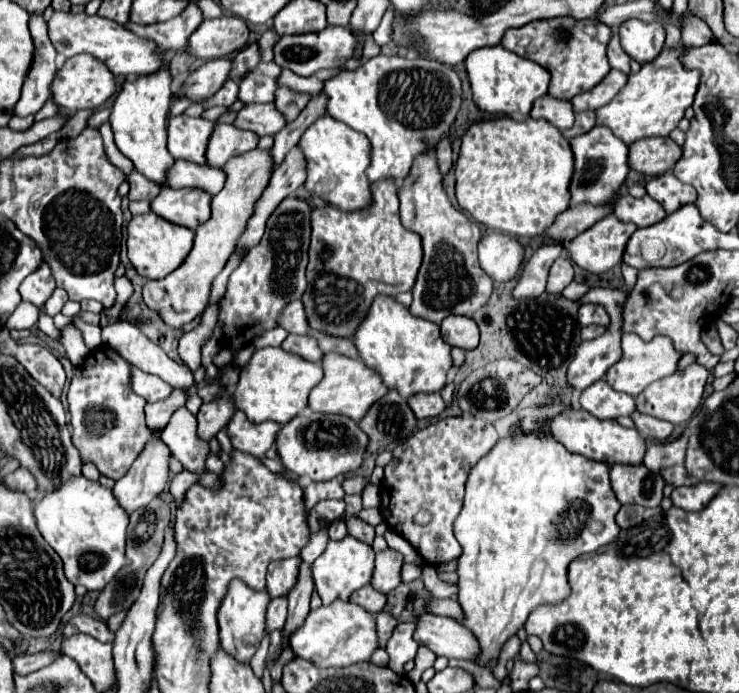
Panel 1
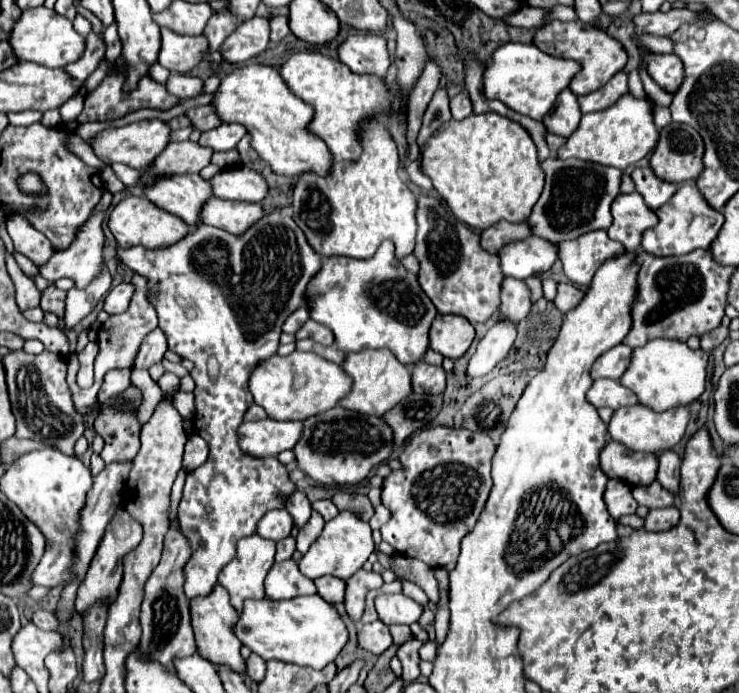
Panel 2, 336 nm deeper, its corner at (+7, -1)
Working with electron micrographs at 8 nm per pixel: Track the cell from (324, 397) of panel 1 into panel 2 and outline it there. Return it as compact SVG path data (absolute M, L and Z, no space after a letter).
M385 348L383 350L353 352L345 358L345 362L341 366L353 378L351 394L347 394L339 402L347 410L357 410L361 414L373 414L373 416L383 416L385 412L395 408L403 398L407 398L411 394L409 368L405 364L397 362L397 358L393 358L393 354Z

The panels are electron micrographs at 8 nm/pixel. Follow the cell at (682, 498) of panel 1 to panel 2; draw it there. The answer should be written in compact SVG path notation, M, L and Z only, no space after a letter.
M675 506L669 508L657 508L657 510L649 510L649 514L645 516L645 530L651 532L659 532L659 530L671 530L673 526L677 526L679 522L679 510Z

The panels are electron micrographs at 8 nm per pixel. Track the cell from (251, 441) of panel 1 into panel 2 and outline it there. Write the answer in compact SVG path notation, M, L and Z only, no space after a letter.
M271 418L257 422L243 422L239 426L239 446L253 456L277 456L283 450L293 450L303 434L303 422L277 422Z

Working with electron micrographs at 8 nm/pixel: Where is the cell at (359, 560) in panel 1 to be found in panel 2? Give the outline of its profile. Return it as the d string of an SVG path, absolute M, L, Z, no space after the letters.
M343 510L333 520L325 522L325 528L319 534L319 538L311 544L307 554L299 560L299 570L311 580L325 576L325 574L347 580L367 562L367 558L371 556L373 550L375 550L375 544L373 544L373 538L371 538L369 524L363 522L357 514Z

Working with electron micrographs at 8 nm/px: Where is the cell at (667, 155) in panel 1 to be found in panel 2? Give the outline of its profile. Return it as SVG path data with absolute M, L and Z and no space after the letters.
M671 122L659 132L651 166L665 182L695 182L703 172L703 152L705 144L695 128Z

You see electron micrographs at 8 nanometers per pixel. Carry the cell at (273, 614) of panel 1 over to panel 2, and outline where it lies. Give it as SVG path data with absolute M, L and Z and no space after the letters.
M292 536L281 540L276 545L275 562L281 562L291 558L295 550L296 541Z

